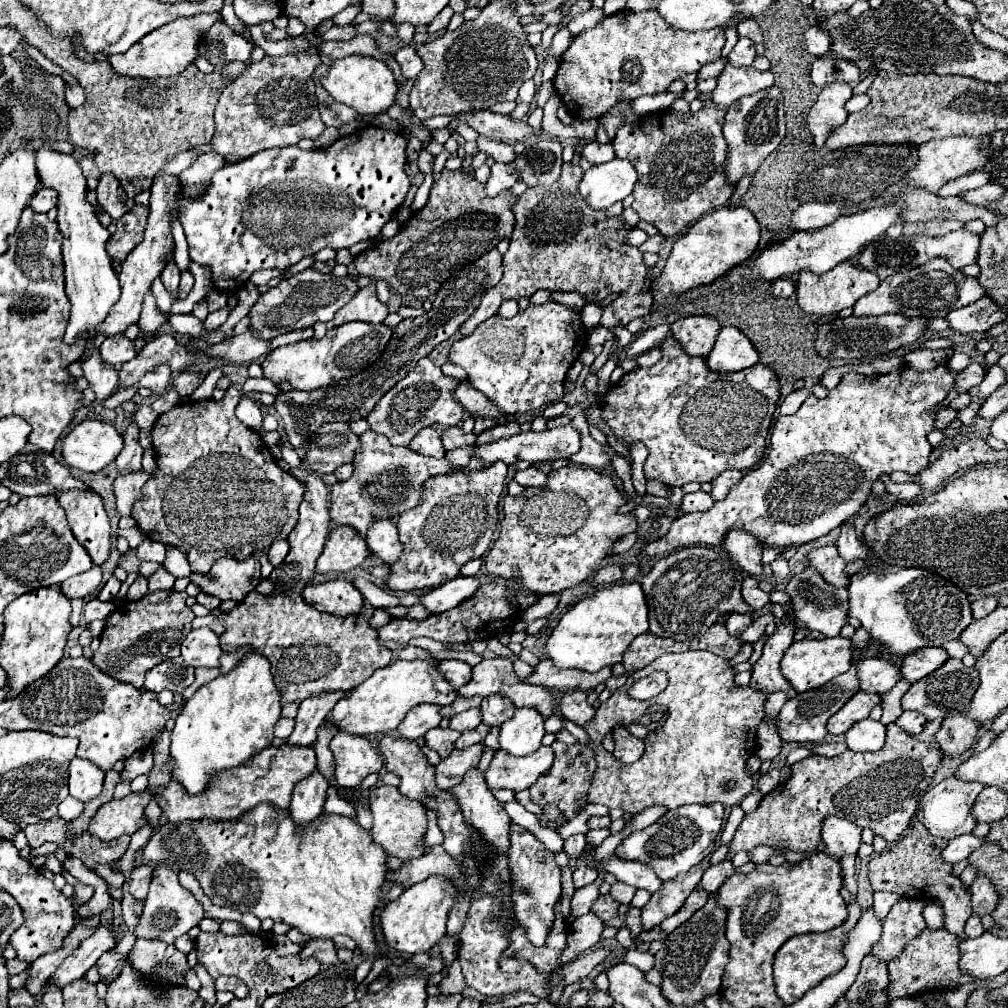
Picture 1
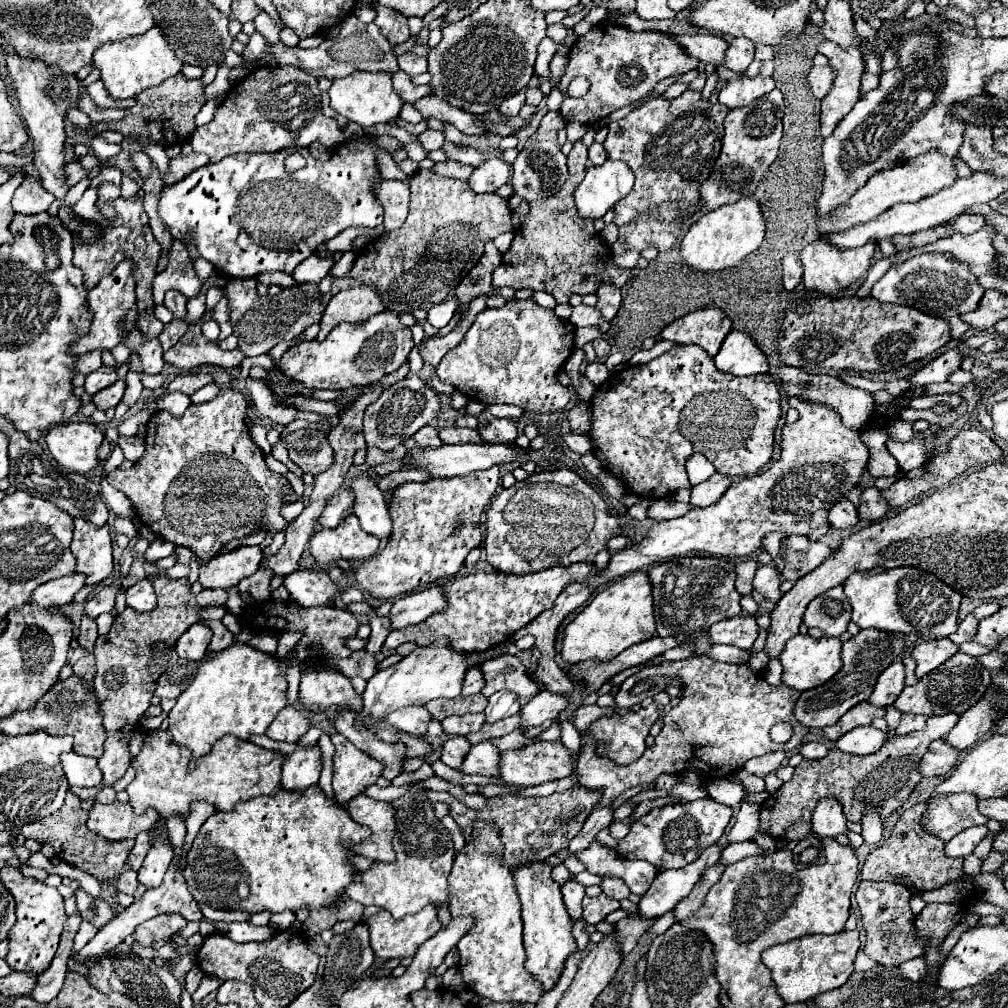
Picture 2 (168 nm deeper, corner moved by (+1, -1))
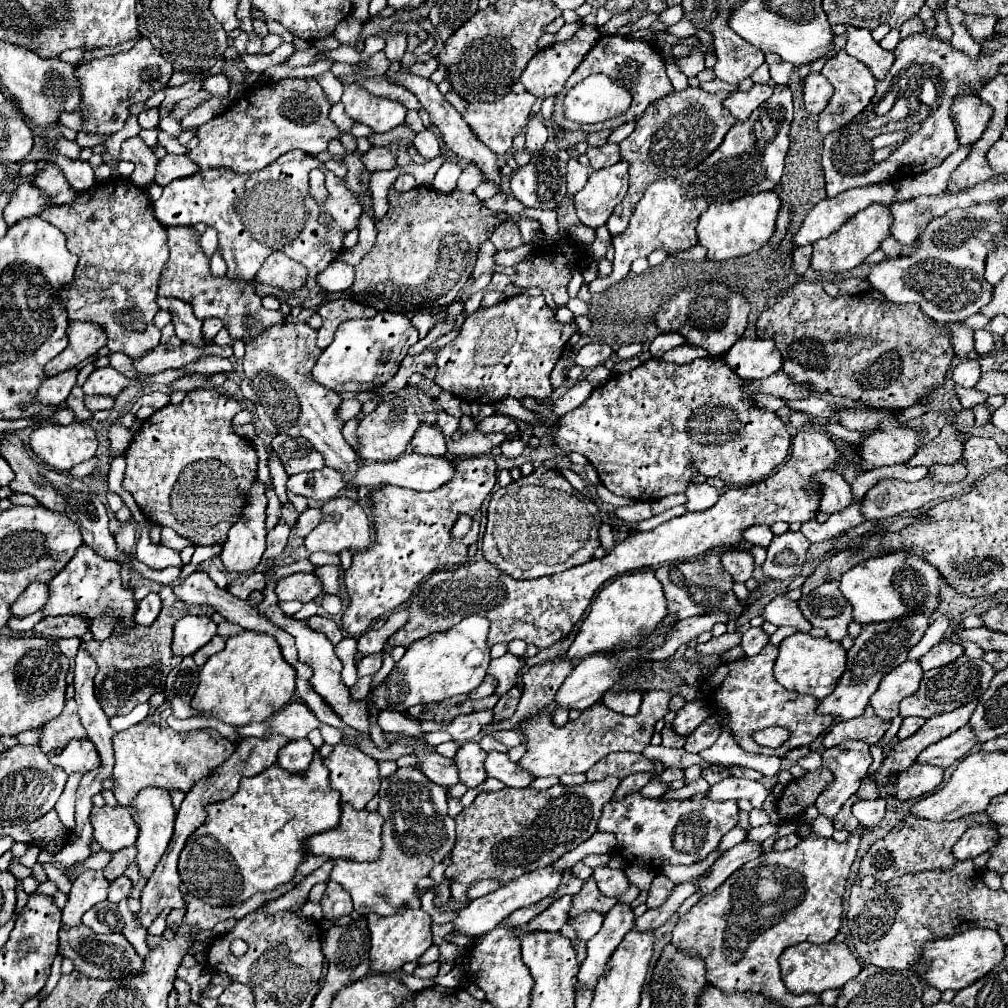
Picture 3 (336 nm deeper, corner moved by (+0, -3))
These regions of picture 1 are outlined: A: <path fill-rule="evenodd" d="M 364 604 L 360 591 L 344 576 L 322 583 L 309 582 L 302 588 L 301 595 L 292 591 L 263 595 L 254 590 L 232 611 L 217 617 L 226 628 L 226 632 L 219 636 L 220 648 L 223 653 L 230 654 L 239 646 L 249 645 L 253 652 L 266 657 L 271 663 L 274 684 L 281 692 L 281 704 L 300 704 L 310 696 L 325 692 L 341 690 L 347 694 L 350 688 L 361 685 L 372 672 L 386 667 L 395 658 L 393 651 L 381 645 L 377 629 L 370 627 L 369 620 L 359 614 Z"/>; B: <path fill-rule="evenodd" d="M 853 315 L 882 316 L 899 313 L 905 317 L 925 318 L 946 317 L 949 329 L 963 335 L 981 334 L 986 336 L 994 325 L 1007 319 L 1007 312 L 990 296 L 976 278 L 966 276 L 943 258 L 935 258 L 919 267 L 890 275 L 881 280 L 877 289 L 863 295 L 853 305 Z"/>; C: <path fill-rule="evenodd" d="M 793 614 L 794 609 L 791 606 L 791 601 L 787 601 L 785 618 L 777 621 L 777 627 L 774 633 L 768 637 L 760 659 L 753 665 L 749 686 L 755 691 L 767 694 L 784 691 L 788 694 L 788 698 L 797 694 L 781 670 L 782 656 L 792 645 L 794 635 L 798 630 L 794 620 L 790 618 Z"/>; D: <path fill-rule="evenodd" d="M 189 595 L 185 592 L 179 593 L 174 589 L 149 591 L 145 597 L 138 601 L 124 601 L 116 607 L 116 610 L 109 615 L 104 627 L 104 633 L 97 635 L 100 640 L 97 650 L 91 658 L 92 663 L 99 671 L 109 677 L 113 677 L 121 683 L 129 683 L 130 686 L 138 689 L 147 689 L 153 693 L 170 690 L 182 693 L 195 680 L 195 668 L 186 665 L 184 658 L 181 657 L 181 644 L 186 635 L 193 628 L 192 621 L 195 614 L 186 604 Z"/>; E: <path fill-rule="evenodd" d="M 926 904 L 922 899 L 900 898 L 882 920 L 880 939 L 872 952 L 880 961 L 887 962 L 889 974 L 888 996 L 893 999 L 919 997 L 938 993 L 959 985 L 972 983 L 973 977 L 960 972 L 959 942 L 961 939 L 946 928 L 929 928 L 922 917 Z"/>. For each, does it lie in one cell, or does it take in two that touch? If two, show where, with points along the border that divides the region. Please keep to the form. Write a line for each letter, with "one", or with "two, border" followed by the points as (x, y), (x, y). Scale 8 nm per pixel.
A: two, border (301, 595), (306, 602), (317, 610), (341, 616), (358, 614)
B: two, border (986, 295), (984, 294), (966, 306), (952, 310), (945, 316)
C: one
D: two, border (180, 656), (168, 658), (156, 664), (145, 675), (143, 687)
E: two, border (926, 927), (915, 935), (895, 957), (887, 962)

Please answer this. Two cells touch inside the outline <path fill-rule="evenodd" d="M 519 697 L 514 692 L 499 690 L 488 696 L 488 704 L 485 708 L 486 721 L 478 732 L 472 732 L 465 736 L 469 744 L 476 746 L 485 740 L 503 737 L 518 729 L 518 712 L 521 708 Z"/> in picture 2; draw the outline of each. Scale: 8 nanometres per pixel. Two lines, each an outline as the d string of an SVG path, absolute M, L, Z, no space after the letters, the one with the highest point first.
M499 690L488 696L488 704L484 711L486 722L494 723L510 718L518 714L521 707L519 697L514 695L514 692Z
M518 714L494 723L485 721L483 727L480 728L478 732L472 732L466 735L465 739L469 741L470 745L476 746L479 742L484 742L485 740L491 741L492 738L503 737L506 734L513 732L515 729L518 729L518 725Z

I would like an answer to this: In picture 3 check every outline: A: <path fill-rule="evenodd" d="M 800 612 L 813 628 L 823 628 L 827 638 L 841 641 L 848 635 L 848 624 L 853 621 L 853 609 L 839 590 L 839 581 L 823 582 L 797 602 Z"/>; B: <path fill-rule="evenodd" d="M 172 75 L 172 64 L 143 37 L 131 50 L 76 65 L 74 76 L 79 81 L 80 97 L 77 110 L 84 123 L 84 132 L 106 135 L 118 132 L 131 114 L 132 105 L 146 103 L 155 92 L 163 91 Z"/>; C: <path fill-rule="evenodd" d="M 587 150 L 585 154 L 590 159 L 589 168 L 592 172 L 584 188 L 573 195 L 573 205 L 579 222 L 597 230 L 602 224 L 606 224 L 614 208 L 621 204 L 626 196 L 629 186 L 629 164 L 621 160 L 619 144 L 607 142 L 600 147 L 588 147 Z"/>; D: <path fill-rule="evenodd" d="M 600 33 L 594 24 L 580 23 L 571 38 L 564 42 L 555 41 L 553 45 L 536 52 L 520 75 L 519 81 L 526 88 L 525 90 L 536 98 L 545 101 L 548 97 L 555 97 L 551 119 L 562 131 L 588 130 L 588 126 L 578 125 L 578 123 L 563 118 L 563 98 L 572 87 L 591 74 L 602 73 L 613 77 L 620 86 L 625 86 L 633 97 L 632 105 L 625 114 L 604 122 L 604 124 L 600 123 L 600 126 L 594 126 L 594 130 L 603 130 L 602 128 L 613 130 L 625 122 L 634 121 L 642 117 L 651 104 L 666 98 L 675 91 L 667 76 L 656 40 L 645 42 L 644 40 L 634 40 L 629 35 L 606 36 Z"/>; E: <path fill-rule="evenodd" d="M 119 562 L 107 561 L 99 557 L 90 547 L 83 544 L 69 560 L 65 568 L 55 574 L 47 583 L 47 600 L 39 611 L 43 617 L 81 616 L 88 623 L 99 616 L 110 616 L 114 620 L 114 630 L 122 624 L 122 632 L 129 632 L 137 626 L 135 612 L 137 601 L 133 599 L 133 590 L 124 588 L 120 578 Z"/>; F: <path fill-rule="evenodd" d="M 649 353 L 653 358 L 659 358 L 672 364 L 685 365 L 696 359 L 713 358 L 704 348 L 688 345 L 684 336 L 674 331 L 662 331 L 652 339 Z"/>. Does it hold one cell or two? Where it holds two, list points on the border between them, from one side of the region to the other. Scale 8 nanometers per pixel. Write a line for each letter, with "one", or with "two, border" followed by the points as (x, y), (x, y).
A: one
B: one
C: two, border (620, 158), (612, 165), (592, 171)
D: two, border (601, 35), (565, 80), (555, 97)
E: one
F: two, border (687, 345), (668, 349), (661, 356), (661, 359)

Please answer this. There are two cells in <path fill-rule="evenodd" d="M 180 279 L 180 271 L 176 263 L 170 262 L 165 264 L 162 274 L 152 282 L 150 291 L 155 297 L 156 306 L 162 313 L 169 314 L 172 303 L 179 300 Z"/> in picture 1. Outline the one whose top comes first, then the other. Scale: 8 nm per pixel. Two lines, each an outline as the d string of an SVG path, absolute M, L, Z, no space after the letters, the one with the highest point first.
M174 262L165 264L162 274L159 275L162 279L164 287L166 287L168 293L172 295L172 299L179 300L178 287L180 284L180 271Z
M156 277L151 284L150 291L152 291L152 294L155 297L154 300L156 301L158 309L162 311L162 313L169 314L170 307L175 300L172 299L172 295L168 293L161 280L160 277Z

